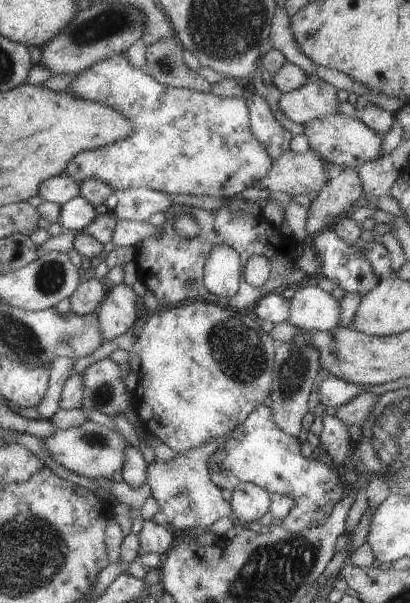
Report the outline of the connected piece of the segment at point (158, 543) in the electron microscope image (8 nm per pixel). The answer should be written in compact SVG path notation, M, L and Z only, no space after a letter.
M151 520L143 522L142 529L138 534L139 550L137 555L146 553L157 553L161 557L173 548L173 530L169 526L161 526Z

